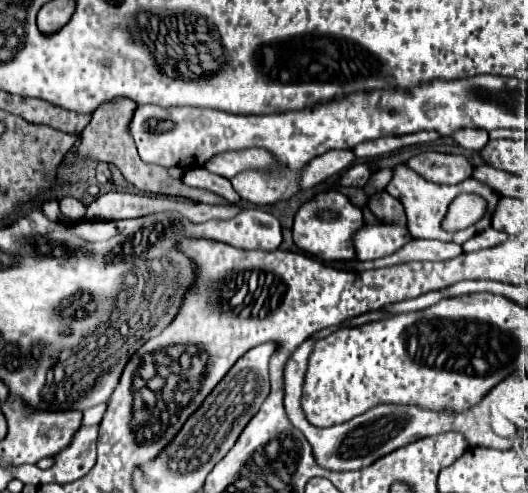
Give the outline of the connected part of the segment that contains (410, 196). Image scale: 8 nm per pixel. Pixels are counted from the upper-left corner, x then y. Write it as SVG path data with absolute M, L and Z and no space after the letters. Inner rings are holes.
M397 165L397 167L395 167L395 175L393 175L391 183L385 187L385 191L403 203L405 213L407 213L407 217L409 217L409 219L407 219L407 227L409 227L409 233L411 233L413 237L417 237L417 239L419 239L419 237L421 237L421 239L425 237L425 239L455 241L455 243L459 243L459 245L461 245L463 241L467 241L469 237L473 237L477 231L483 231L483 229L491 227L491 221L489 221L489 219L491 219L491 213L493 213L493 209L495 209L495 205L497 205L497 201L499 201L499 195L497 195L495 191L491 191L491 187L487 187L485 183L479 183L479 181L473 179L473 177L465 179L465 181L459 183L459 185L437 185L437 183L431 183L431 181L423 181L423 177L419 177L415 171L411 171L411 169L405 167L405 165ZM461 193L475 193L475 195L487 199L487 213L485 213L475 225L471 225L471 227L467 227L467 229L463 229L463 231L447 233L447 231L441 229L441 221L443 221L443 217L445 217L447 207L451 205L451 201L453 201L457 195L461 195Z

